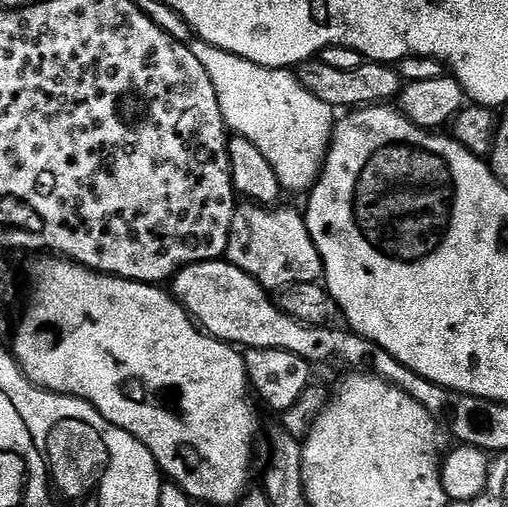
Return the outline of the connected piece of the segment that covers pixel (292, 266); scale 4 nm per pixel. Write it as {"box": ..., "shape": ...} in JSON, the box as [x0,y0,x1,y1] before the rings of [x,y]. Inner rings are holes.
{"box":[225,204,323,288],"shape":[[[262,204],[235,205],[225,261],[267,288],[318,282],[323,277],[322,257],[308,232],[305,217],[299,211],[297,214],[294,210],[274,209],[278,208],[267,208]]]}

